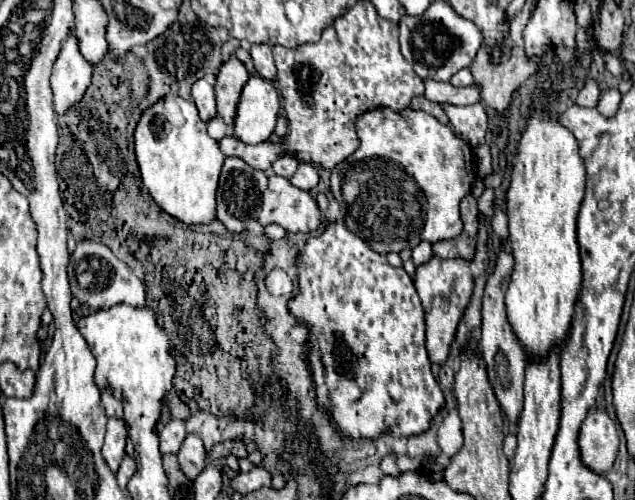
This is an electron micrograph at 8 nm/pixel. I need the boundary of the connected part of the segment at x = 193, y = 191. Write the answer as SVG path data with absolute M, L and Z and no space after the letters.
M164 96L146 108L134 130L134 152L142 184L152 200L172 218L192 224L210 224L216 218L216 188L224 154L208 136L196 104L180 96Z

